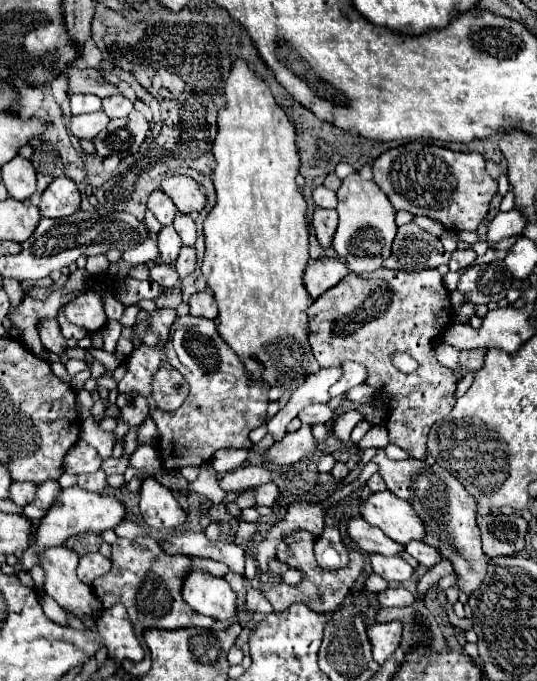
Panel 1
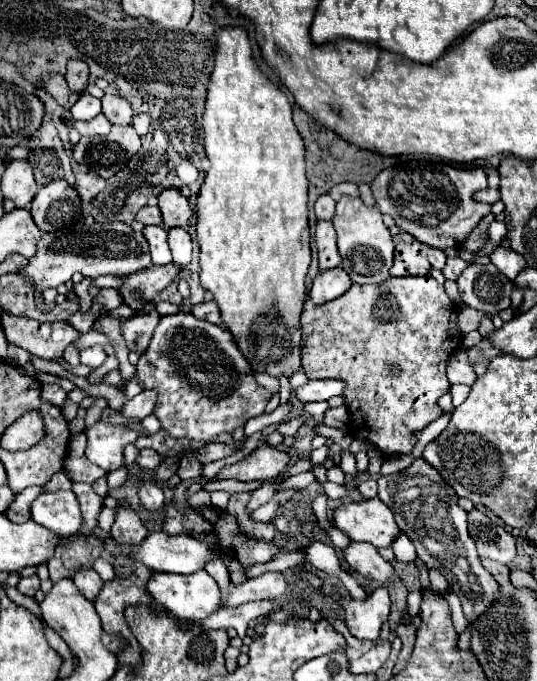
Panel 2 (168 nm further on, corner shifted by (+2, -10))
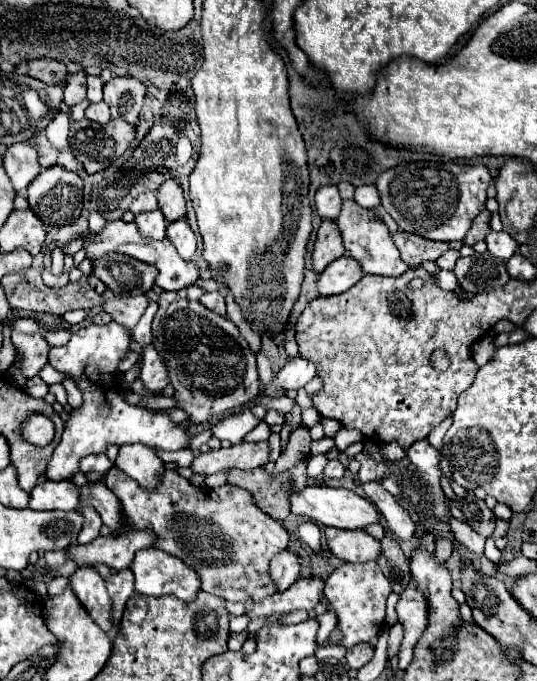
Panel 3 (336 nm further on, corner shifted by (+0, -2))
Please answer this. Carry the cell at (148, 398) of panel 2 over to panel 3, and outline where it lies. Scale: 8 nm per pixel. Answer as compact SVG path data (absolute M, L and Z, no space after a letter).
M143 345L143 369L141 369L141 381L145 385L145 391L155 395L163 391L167 383L167 367L163 367L163 361L159 359L159 353L153 345Z

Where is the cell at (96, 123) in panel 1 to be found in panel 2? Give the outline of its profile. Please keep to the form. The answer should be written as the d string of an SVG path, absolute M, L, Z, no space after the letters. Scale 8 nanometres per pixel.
M103 113L89 121L75 121L75 127L81 135L109 135L111 131L111 123L105 119Z

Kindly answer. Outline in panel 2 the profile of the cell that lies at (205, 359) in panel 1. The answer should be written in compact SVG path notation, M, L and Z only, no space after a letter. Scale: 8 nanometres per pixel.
M191 313L161 317L147 351L139 357L137 377L143 389L155 389L159 393L153 413L161 421L161 427L173 437L189 437L197 441L211 441L219 433L233 433L235 427L243 427L247 419L261 415L271 399L271 393L255 381L253 369L237 349L233 335L225 327L201 321Z

